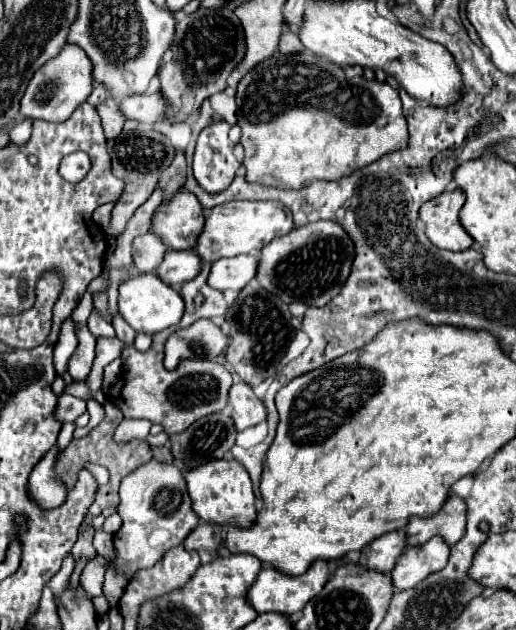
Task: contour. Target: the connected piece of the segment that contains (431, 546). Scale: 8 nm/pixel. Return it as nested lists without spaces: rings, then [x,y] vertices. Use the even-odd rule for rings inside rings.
[[[430,539],[428,543],[420,547],[406,549],[394,563],[394,569],[390,571],[390,579],[396,591],[406,591],[416,587],[426,575],[440,571],[444,563],[448,561],[450,547],[440,539]]]

